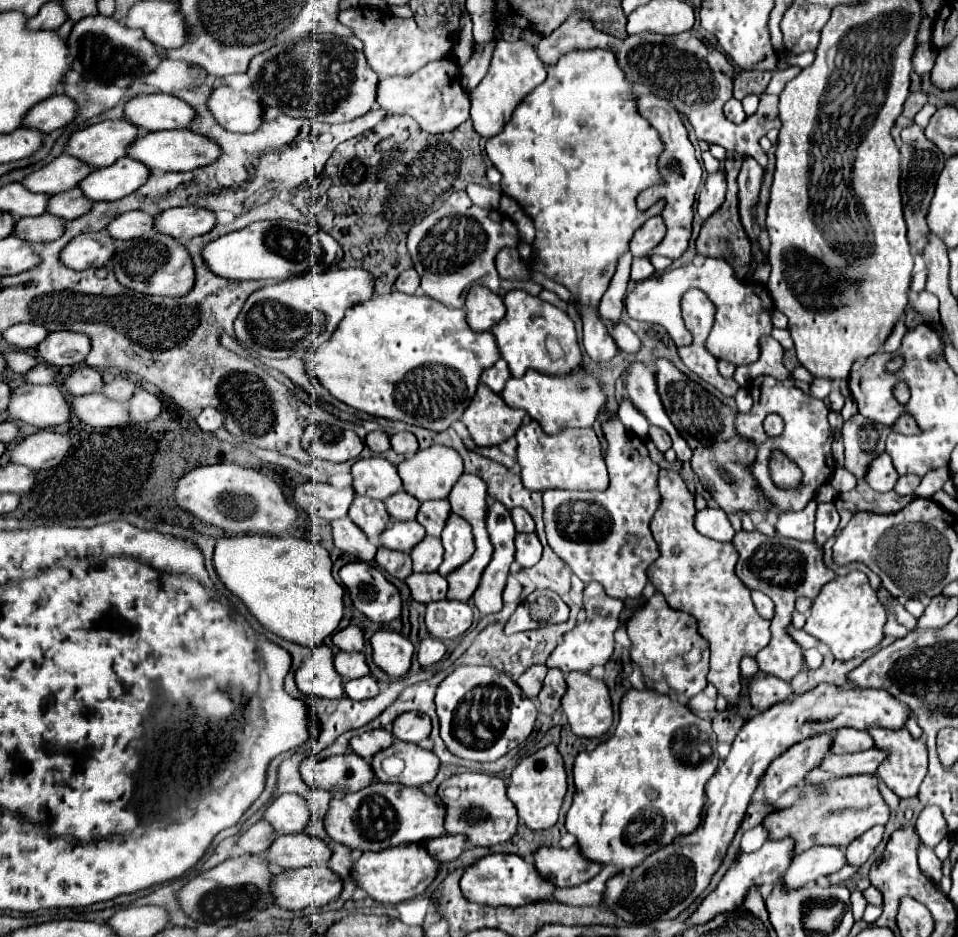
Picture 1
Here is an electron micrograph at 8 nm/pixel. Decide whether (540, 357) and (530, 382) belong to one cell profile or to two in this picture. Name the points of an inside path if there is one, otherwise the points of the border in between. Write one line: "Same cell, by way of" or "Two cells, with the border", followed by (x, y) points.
Two cells, with the border (512, 376), (521, 378), (528, 370), (534, 369), (543, 375), (564, 377), (572, 374), (576, 368), (584, 366)

